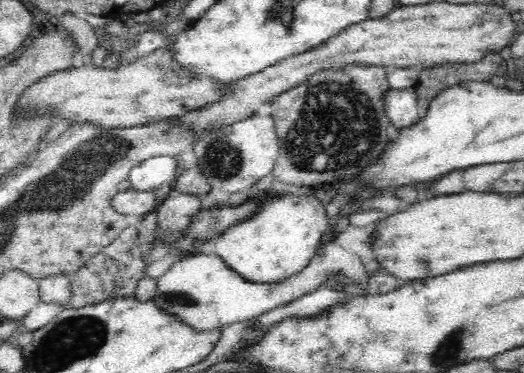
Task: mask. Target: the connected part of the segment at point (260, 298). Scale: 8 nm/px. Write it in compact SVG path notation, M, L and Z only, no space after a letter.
M338 239L328 240L324 244L318 242L314 256L302 270L276 282L250 282L230 268L221 256L194 253L176 260L161 277L157 277L159 285L153 299L158 306L177 314L196 330L222 329L296 300L324 285L333 276L340 275L361 282L368 280L373 274L366 270L356 253L350 253L338 244Z

